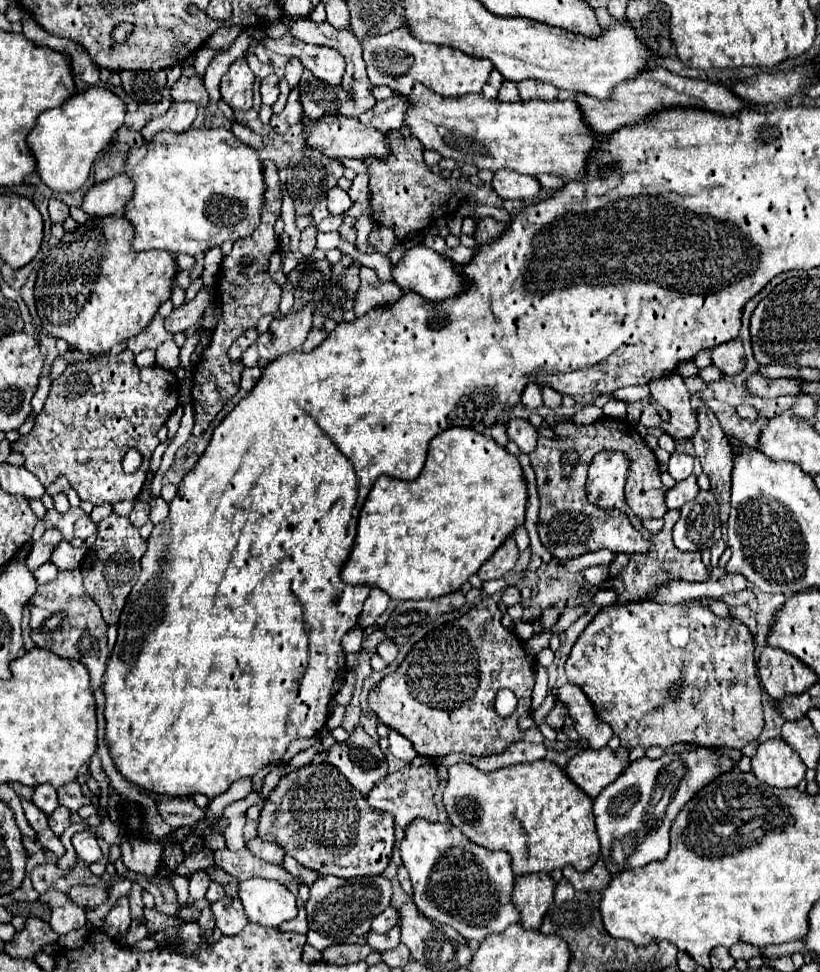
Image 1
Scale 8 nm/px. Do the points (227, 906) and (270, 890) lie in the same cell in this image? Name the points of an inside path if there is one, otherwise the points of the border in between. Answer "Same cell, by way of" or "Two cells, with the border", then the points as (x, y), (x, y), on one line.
Two cells, with the border (237, 894), (238, 897), (240, 897), (241, 899), (242, 905), (244, 906), (246, 917), (248, 917), (249, 922)

